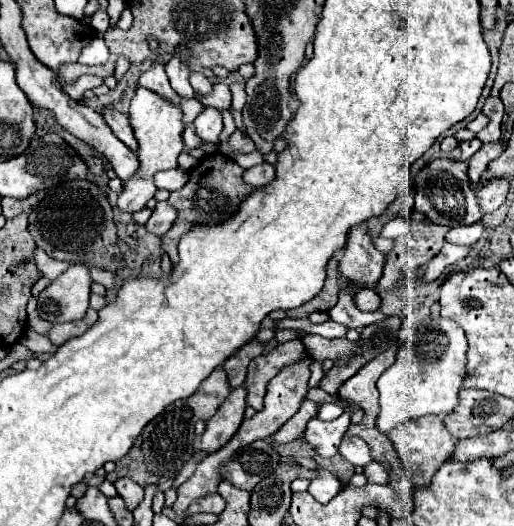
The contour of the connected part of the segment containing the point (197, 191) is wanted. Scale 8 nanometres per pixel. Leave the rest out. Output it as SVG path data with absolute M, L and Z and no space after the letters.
M213 153L201 159L199 165L189 171L189 181L185 183L183 189L169 195L167 201L177 209L177 219L173 227L161 237L161 247L171 257L173 263L179 261L177 243L189 227L199 225L199 223L221 223L229 219L231 215L235 215L235 211L239 209L239 203L253 191L253 187L249 187L241 179L241 175L243 175L243 169L235 161L231 161L229 157L221 153Z

